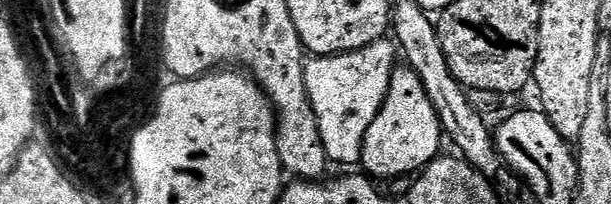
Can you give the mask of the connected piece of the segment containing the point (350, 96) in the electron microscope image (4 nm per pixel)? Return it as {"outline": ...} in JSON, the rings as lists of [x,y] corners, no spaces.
{"outline":[[[382,38],[366,49],[348,51],[344,55],[318,55],[305,62],[306,93],[318,121],[322,145],[333,164],[348,167],[351,163],[360,163],[366,129],[374,125],[374,117],[378,117],[382,109],[390,89],[390,77],[398,63],[397,44],[388,42]]]}

